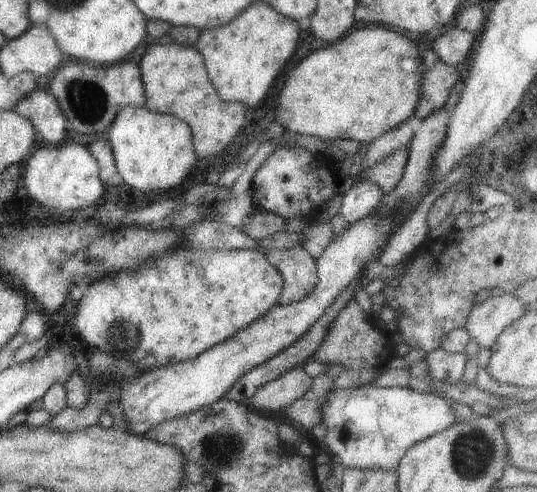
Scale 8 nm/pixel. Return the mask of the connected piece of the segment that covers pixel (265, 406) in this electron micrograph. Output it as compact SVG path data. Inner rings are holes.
M303 366L286 370L279 378L259 387L247 404L258 413L272 414L275 420L282 420L281 409L304 397L313 379Z

